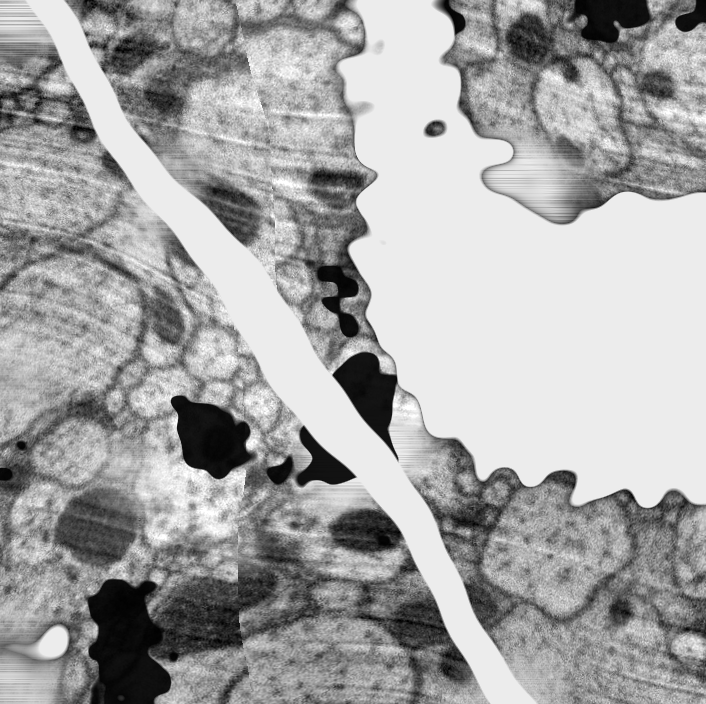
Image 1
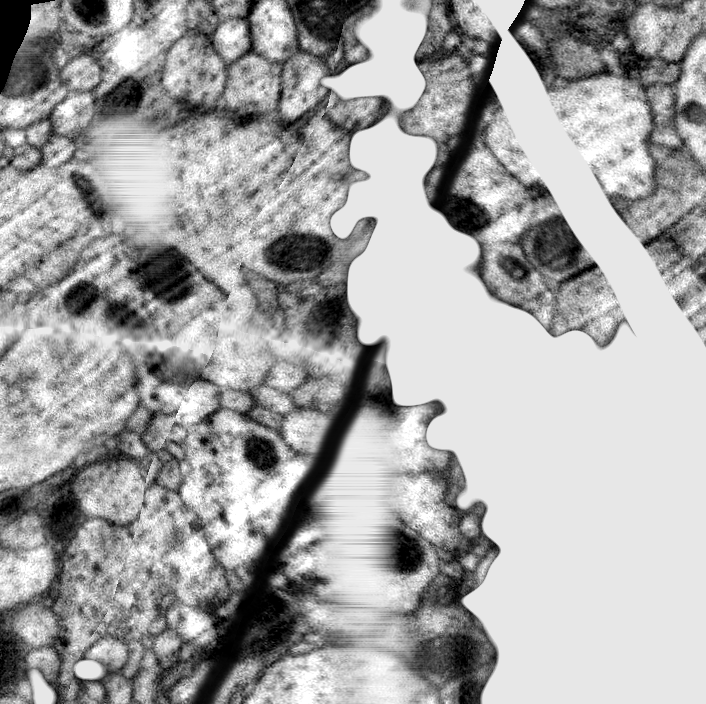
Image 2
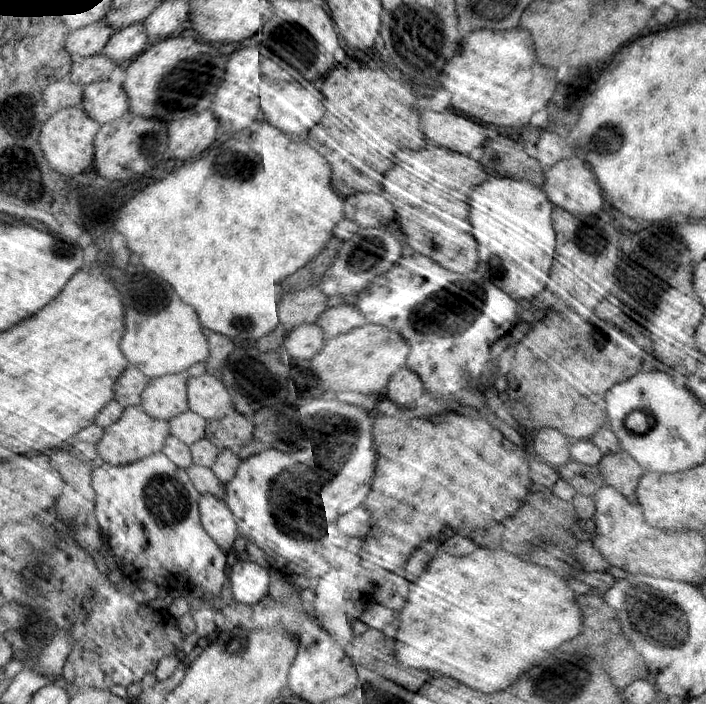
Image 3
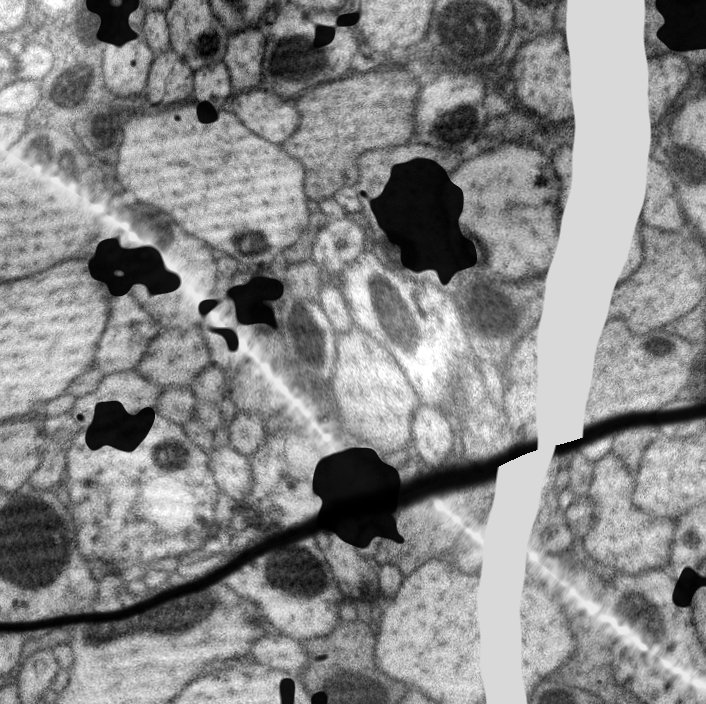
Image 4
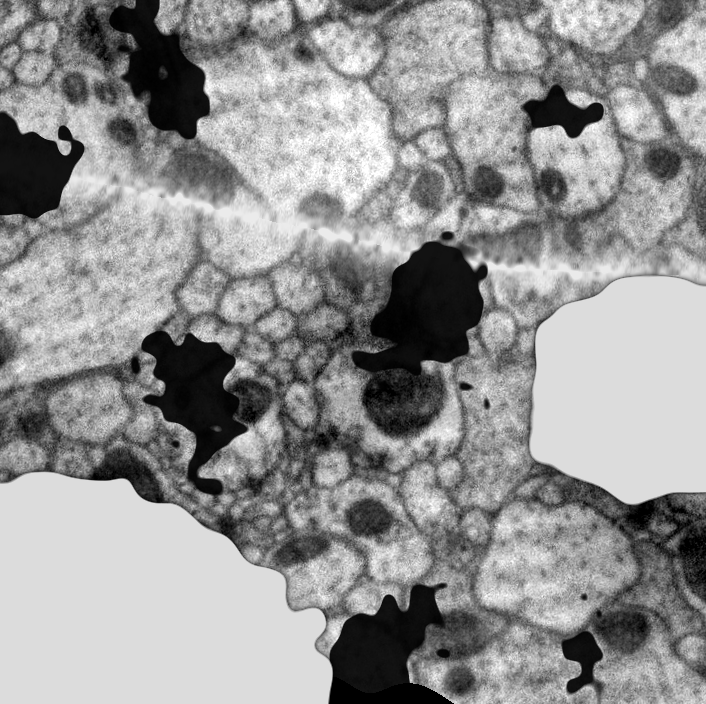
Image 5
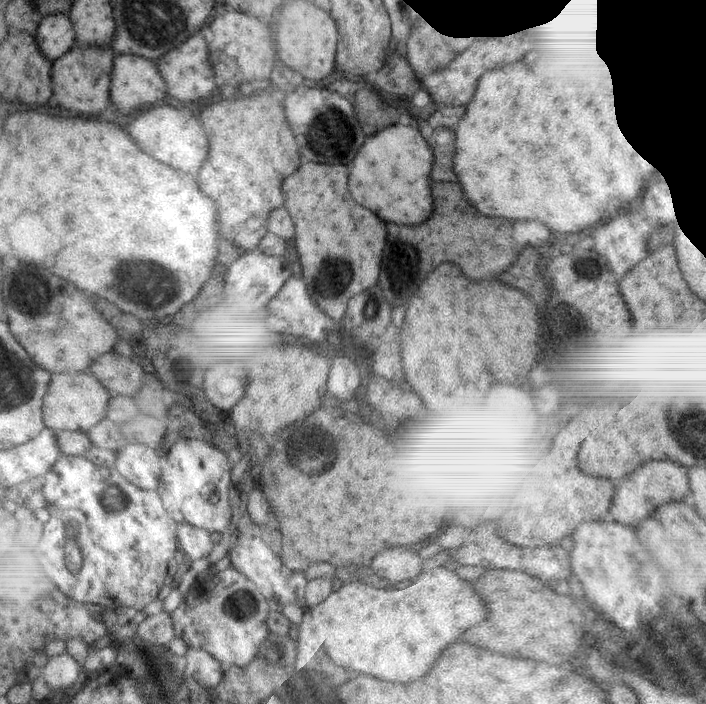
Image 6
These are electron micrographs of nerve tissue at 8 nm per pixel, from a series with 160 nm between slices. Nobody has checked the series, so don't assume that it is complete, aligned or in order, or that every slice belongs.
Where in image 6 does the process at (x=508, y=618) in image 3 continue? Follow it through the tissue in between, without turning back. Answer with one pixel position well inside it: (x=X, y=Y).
(x=388, y=620)

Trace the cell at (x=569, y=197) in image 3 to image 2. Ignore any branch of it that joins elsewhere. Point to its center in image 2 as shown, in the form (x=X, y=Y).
(x=660, y=96)

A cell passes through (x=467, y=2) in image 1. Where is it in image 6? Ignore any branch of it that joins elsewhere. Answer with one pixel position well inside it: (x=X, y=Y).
(x=254, y=145)

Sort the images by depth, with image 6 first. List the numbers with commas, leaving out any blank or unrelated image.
6, 2, 1, 4, 5, 3

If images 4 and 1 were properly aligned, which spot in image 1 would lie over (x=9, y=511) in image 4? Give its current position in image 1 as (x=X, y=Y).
(x=79, y=498)

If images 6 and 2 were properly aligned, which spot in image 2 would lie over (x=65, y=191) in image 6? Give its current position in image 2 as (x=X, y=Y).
(x=212, y=194)

